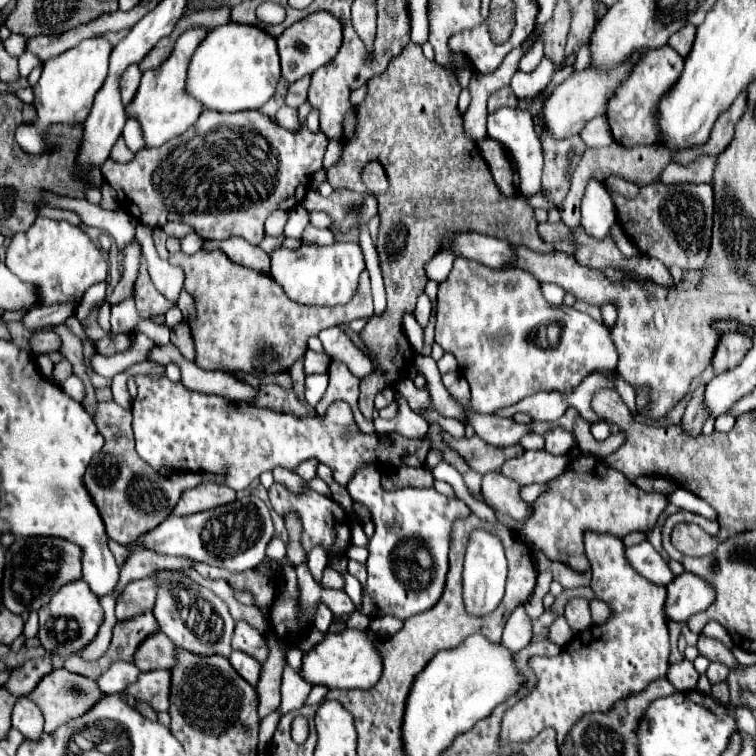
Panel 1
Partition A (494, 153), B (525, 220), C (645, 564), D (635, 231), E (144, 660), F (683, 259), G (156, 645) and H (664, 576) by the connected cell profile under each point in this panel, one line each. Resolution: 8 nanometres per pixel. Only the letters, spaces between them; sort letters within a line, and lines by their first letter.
A
B
C H
D F
E G

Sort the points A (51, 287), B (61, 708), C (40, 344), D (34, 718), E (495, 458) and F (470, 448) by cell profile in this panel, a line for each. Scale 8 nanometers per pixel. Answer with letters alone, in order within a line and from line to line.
A
B
C
D
E F

